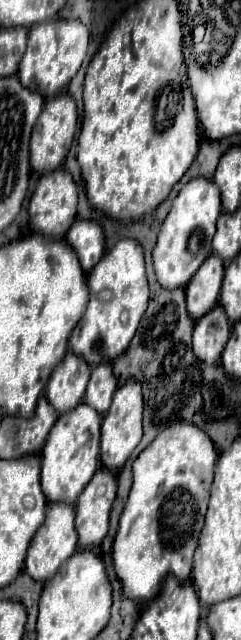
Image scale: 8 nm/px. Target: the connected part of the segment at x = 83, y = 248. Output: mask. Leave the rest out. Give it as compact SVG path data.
M76 218L76 224L68 230L66 242L76 250L80 264L86 272L92 270L92 266L98 264L104 252L104 230L92 222L92 220L82 220Z

